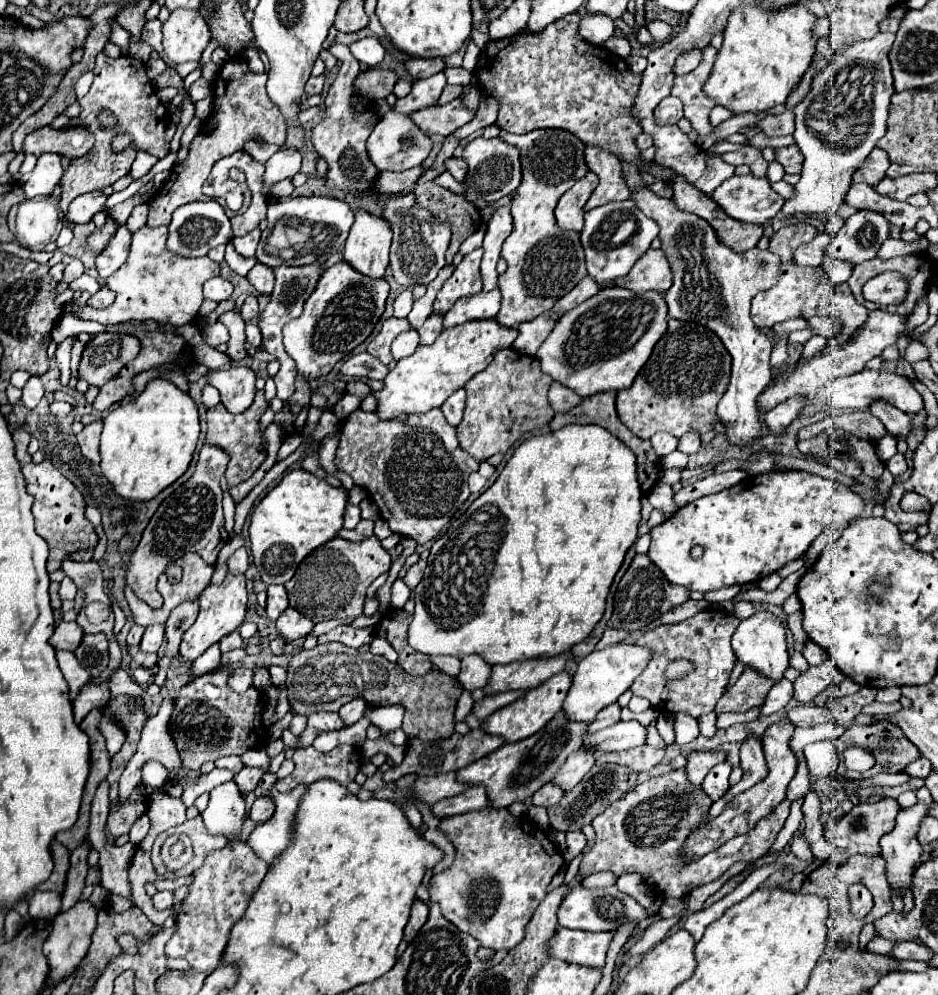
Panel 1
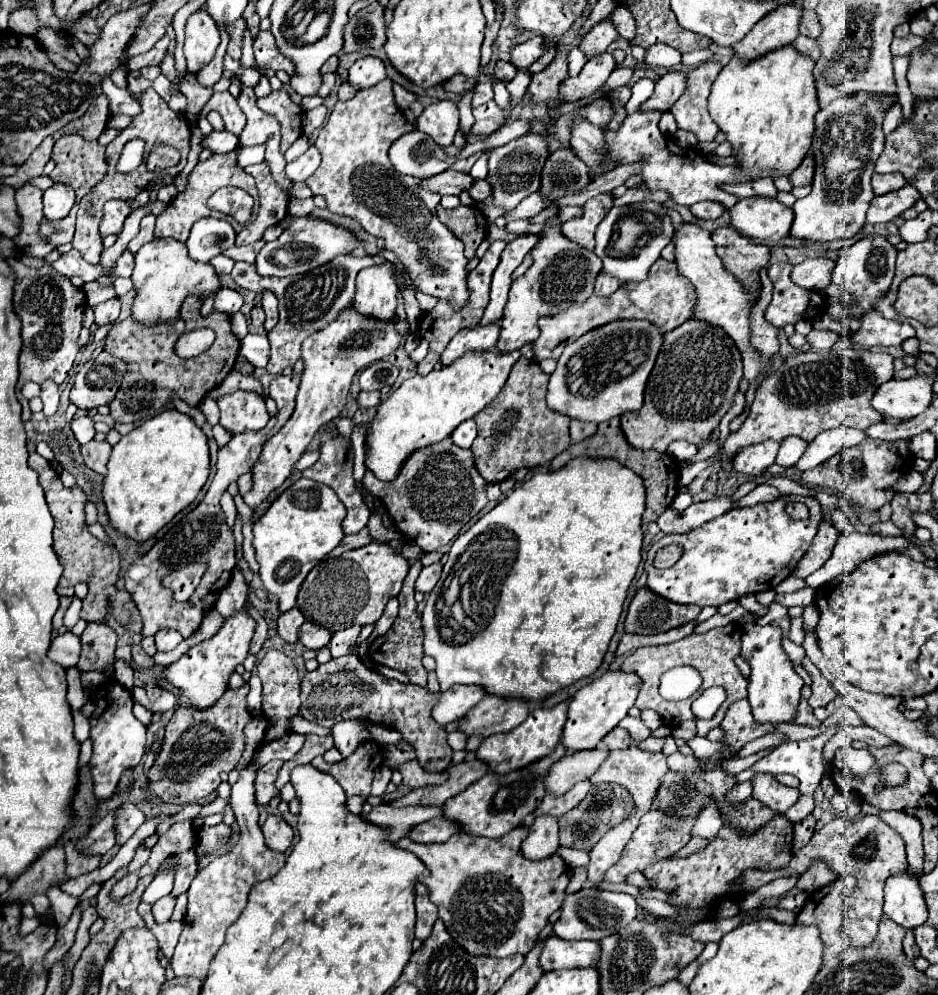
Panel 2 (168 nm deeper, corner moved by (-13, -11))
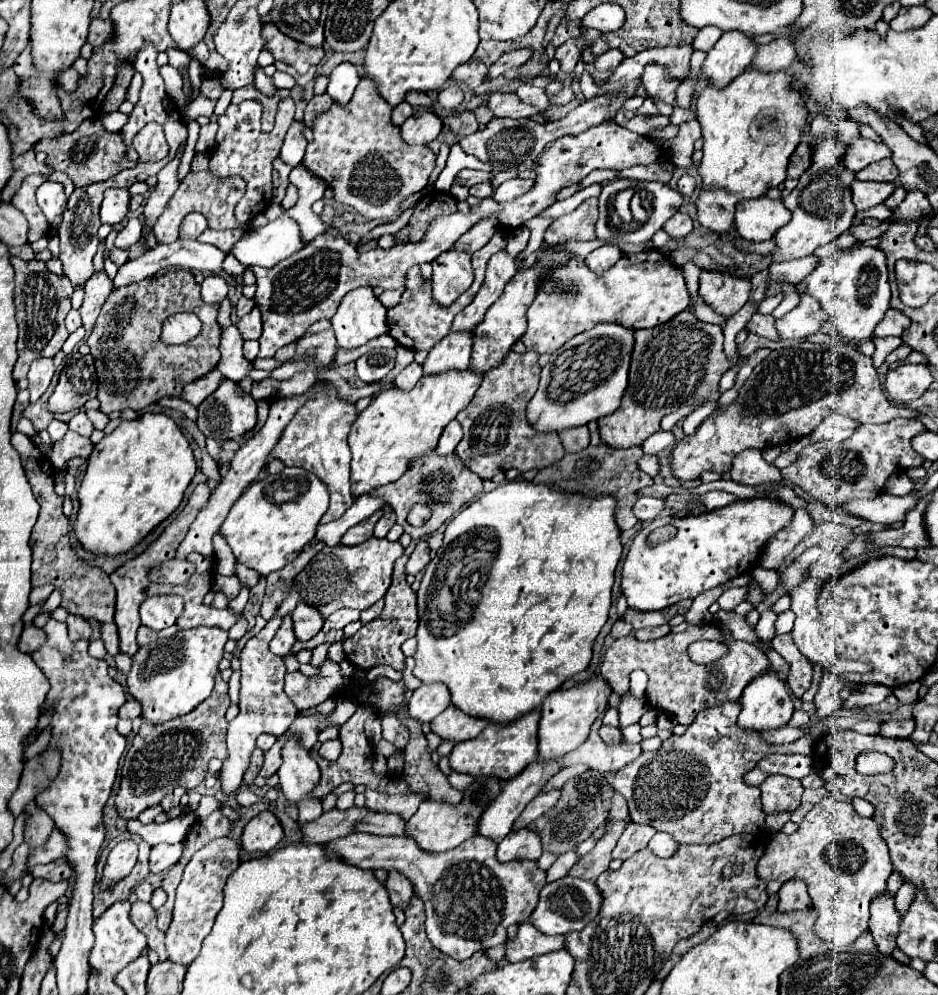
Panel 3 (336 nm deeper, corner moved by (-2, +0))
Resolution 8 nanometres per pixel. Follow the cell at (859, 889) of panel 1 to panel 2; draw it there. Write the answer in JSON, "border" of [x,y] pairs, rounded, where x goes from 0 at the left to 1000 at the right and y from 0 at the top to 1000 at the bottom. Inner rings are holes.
{"border":[[[921,820],[908,826],[902,826],[900,834],[889,832],[889,824],[874,834],[868,836],[866,844],[851,856],[846,858],[844,866],[836,874],[825,874],[825,876],[812,876],[812,874],[795,874],[780,890],[783,898],[793,901],[795,896],[804,896],[810,890],[823,886],[829,880],[840,880],[840,878],[855,878],[868,862],[878,862],[893,880],[913,880],[915,892],[902,901],[900,909],[900,937],[906,941],[910,951],[925,951],[930,943],[934,943],[936,937],[936,927],[940,923],[940,909],[942,909],[942,888],[945,882],[964,874],[968,870],[966,866],[966,848],[962,840],[949,832],[945,826],[940,826],[936,820]]]}

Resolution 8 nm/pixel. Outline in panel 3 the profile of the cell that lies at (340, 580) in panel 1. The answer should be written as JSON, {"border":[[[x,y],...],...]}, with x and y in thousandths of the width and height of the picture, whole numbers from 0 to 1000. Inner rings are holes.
{"border":[[[396,540],[385,548],[368,550],[344,550],[329,566],[329,570],[317,580],[319,594],[323,604],[332,606],[336,612],[340,612],[346,620],[351,620],[355,614],[372,610],[372,612],[393,612],[398,606],[408,602],[417,588],[417,576],[419,566],[430,558],[428,546],[417,546],[413,542]]]}

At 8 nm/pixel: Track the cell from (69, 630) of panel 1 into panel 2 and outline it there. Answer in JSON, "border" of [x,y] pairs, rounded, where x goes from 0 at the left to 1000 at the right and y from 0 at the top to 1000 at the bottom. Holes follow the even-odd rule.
{"border":[[[70,635],[70,637],[60,639],[60,641],[55,643],[51,661],[53,661],[55,665],[64,667],[66,671],[77,671],[77,669],[81,669],[83,663],[85,663],[85,653],[87,653],[85,639],[79,639],[77,635]]]}

